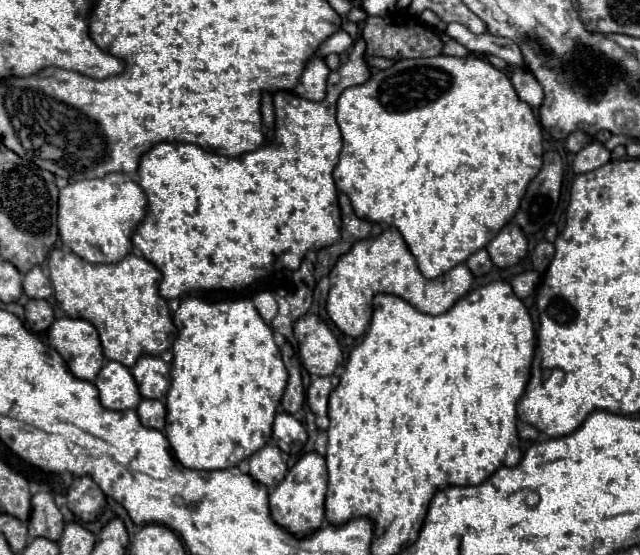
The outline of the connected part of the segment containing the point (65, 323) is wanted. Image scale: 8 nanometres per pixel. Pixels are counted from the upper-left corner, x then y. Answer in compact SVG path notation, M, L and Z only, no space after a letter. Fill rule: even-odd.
M60 318L48 330L48 340L80 380L94 380L104 366L98 332L82 318Z

